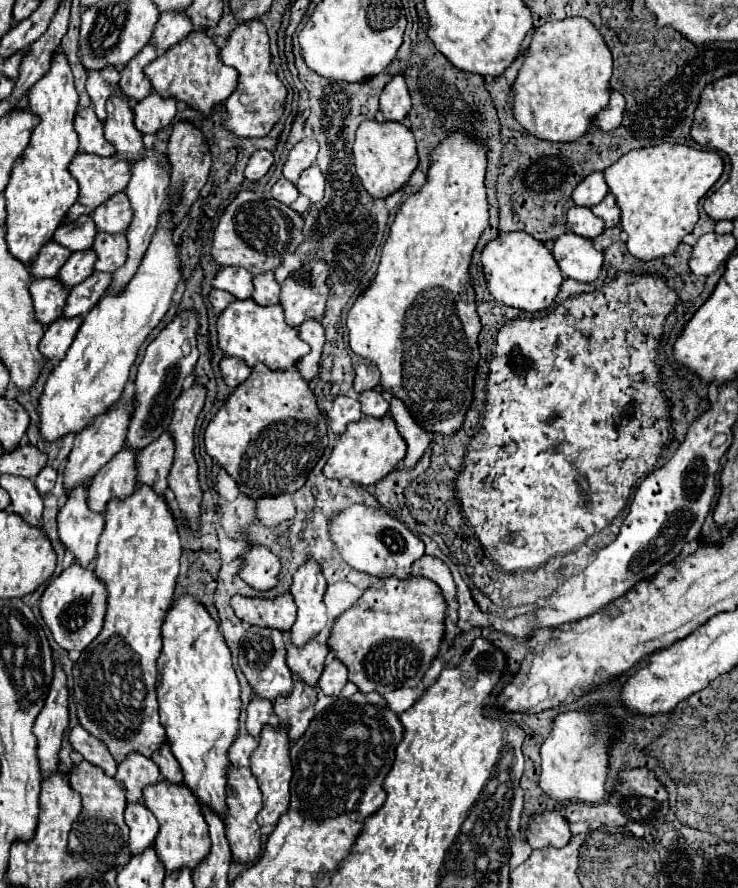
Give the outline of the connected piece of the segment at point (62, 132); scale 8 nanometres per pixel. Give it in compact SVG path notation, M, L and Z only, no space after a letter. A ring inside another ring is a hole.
M56 51L48 73L28 91L28 111L38 115L40 123L30 135L26 151L12 167L6 197L6 241L10 253L24 265L30 265L34 253L52 239L68 209L78 199L78 183L68 171L72 157L78 153L78 135L74 133L74 115L78 111L78 93L64 51Z

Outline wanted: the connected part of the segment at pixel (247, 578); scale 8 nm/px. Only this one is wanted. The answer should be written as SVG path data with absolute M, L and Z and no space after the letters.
M252 545L242 553L242 567L238 575L254 591L264 593L278 585L278 575L282 571L282 561L264 545Z

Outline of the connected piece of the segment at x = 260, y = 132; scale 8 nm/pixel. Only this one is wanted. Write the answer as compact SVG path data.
M258 19L238 23L236 29L230 33L228 43L220 49L218 57L224 65L232 65L240 73L234 95L228 97L222 105L226 129L236 137L264 137L282 117L286 101L286 89L276 77L276 73L270 69L270 47L266 27Z

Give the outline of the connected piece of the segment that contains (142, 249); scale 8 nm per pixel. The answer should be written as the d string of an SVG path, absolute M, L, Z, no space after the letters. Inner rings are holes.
M146 151L146 161L138 161L138 165L130 165L132 167L132 179L126 185L124 193L130 199L130 209L132 209L132 221L126 229L126 239L128 239L128 259L122 265L122 269L112 273L112 283L106 289L106 293L110 295L118 295L126 289L128 281L134 277L134 273L138 271L142 257L150 245L150 239L158 227L160 221L160 211L162 205L166 203L166 185L168 185L168 165L166 165L166 157L158 155L156 151Z

